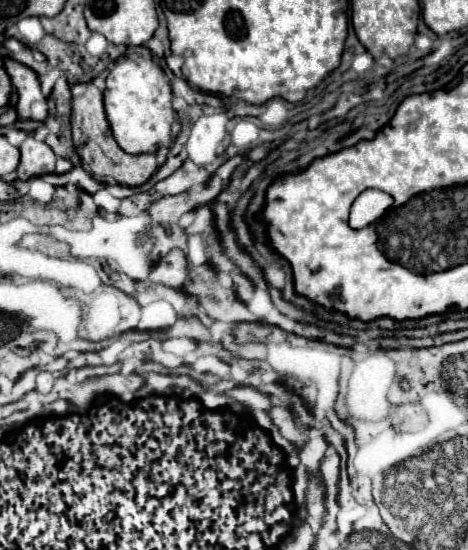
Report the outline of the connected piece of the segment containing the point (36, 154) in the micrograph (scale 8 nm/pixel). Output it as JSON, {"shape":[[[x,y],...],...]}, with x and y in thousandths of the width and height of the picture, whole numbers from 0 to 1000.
{"shape":[[[60,247],[43,262],[43,280],[47,284],[43,284],[43,298],[38,298],[38,309],[34,309],[43,327],[64,327],[73,320],[115,313],[120,284],[107,273],[107,265],[98,265],[94,258],[81,258],[68,247]]]}

